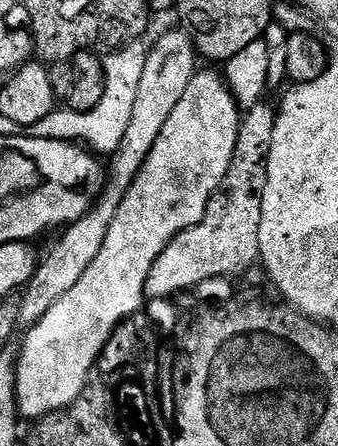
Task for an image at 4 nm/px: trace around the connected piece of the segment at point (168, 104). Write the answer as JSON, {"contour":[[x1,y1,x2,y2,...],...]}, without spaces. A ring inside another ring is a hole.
{"contour":[[179,29,169,30,155,46,150,46,145,59,145,71,141,71,141,79,137,83,137,103,133,103,133,119,125,129,125,139,121,139,117,151,109,157,107,187,86,215,66,226,56,236,60,237,56,239,55,246,48,251,47,258,44,261,42,258,36,264,35,274,31,276,21,293,18,315,20,326,36,325,41,315,45,315,45,311,49,311,49,307,53,307,53,303,57,303,57,299,65,295,65,291,69,291,78,283,85,271,89,271,89,263,97,259,101,247,105,244,105,235,109,235,109,223,113,223,113,215,117,215,121,199,129,191,133,179,137,179,149,151,153,151,153,143,157,143,161,127,165,127,169,115,173,115,177,103,181,103,185,87,189,87,189,83,194,79,197,72,195,42,190,32]]}

